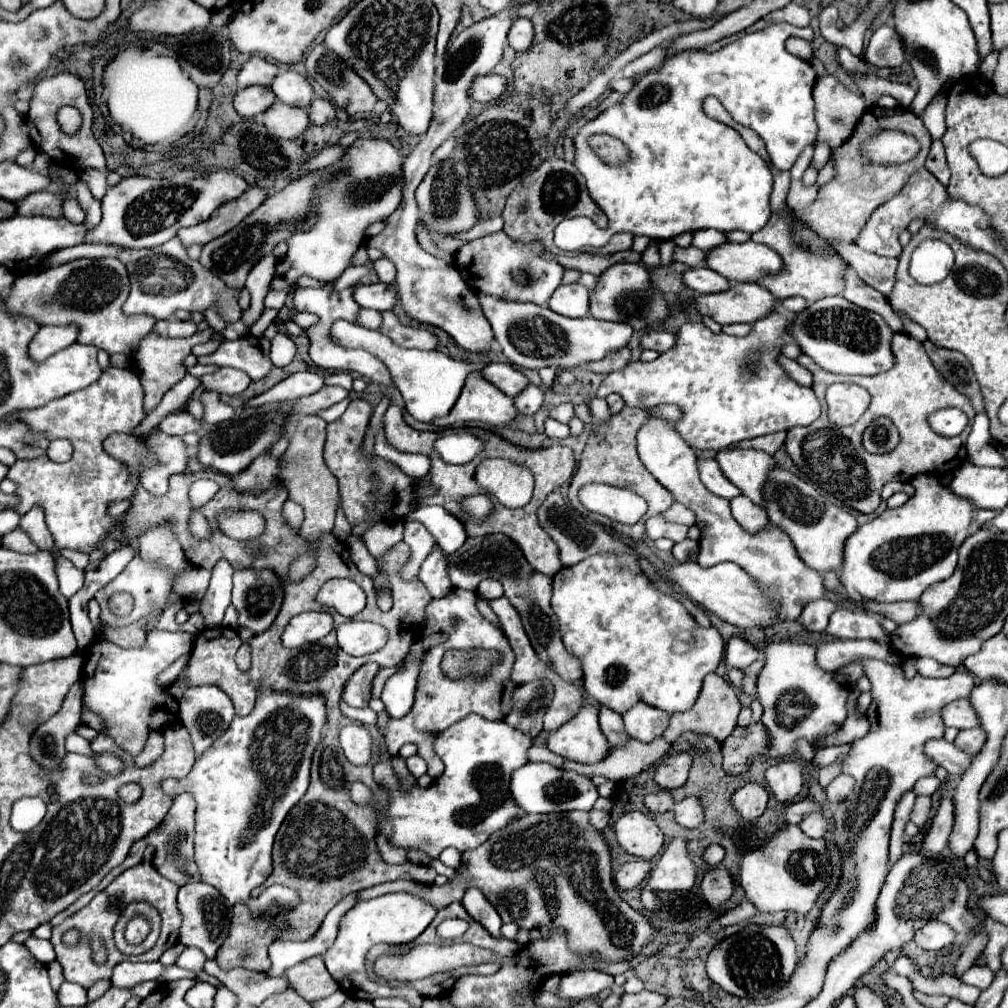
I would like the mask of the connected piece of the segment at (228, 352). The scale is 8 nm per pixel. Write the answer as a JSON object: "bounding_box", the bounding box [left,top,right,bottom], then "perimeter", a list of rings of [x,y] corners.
{"bounding_box":[200,336,272,382],"perimeter":[[[242,336],[238,340],[222,340],[220,348],[214,354],[200,356],[200,364],[212,364],[218,368],[230,366],[246,372],[252,382],[262,380],[272,370],[270,360],[270,340]]]}

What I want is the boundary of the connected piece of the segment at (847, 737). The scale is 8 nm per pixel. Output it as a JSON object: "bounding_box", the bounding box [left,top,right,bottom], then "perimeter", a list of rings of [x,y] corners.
{"bounding_box":[818,685,868,749],"perimeter":[[[855,685],[850,688],[850,694],[846,703],[847,717],[843,725],[834,734],[820,739],[818,749],[833,745],[852,743],[856,738],[862,738],[868,732],[868,720],[865,716],[856,713],[857,699],[860,691]]]}

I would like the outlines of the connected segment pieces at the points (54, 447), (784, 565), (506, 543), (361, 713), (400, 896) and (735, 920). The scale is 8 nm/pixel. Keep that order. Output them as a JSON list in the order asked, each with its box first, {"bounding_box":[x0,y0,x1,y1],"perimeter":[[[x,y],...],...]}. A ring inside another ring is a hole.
[{"bounding_box":[48,440,72,462],"perimeter":[[[52,440],[50,448],[48,448],[48,458],[54,462],[66,462],[72,458],[72,444],[70,440]]]},{"bounding_box":[638,414,824,620],"perimeter":[[[648,414],[648,420],[642,424],[638,432],[638,452],[650,452],[640,456],[644,466],[650,468],[650,474],[674,494],[676,502],[694,510],[696,526],[700,526],[702,530],[700,554],[698,554],[702,566],[712,566],[712,562],[738,564],[752,578],[756,578],[764,590],[774,592],[782,600],[782,612],[780,612],[782,620],[796,620],[808,602],[824,596],[822,576],[816,570],[810,570],[798,558],[794,544],[790,542],[790,538],[786,538],[782,530],[768,524],[760,534],[746,532],[732,518],[728,500],[712,494],[700,482],[698,466],[696,466],[696,450],[690,448],[686,440],[678,434],[674,422]]]},{"bounding_box":[450,534,582,678],"perimeter":[[[490,534],[482,538],[480,542],[470,548],[466,554],[450,558],[450,580],[454,588],[472,590],[476,588],[484,578],[494,578],[504,586],[504,596],[510,600],[510,604],[518,610],[522,616],[524,630],[532,642],[532,648],[544,662],[552,662],[554,670],[562,678],[582,678],[582,666],[578,658],[572,654],[568,656],[568,650],[564,648],[558,632],[558,620],[556,614],[550,608],[550,596],[552,596],[552,578],[532,570],[532,566],[526,562],[522,550],[504,534]]]},{"bounding_box":[340,702,378,724],"perimeter":[[[340,702],[340,710],[348,718],[352,718],[352,720],[356,720],[360,724],[376,724],[378,722],[376,712],[370,710],[370,708],[352,708],[352,706],[346,706],[346,702]]]},{"bounding_box":[324,892,438,1006],"perimeter":[[[390,892],[384,896],[372,898],[372,900],[358,902],[354,908],[350,908],[342,916],[338,936],[336,936],[334,944],[324,952],[324,964],[326,964],[328,972],[340,984],[340,988],[346,990],[346,994],[350,998],[372,1002],[374,998],[380,998],[380,996],[402,996],[402,998],[408,998],[414,1006],[420,1006],[422,996],[416,990],[390,988],[386,984],[372,982],[366,976],[364,958],[366,958],[368,950],[378,942],[390,942],[390,944],[412,942],[418,934],[422,934],[428,928],[428,924],[434,920],[436,912],[438,910],[430,902],[426,902],[422,896],[408,894],[408,892]]]},{"bounding_box":[718,900,758,926],"perimeter":[[[744,900],[740,906],[736,906],[734,910],[726,912],[724,916],[720,916],[718,922],[720,922],[722,926],[734,926],[734,924],[740,924],[740,922],[752,918],[756,912],[758,912],[756,906],[754,906],[752,902],[748,902],[748,900]]]}]

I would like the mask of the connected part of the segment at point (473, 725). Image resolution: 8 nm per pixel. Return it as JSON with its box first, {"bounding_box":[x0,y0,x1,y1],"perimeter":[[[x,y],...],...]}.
{"bounding_box":[374,714,532,858],"perimeter":[[[468,714],[435,738],[434,750],[445,765],[443,774],[430,788],[421,789],[416,784],[408,791],[400,788],[386,744],[382,744],[382,760],[374,766],[374,778],[380,787],[387,789],[389,804],[380,812],[378,834],[384,834],[392,846],[404,850],[420,848],[432,858],[438,858],[448,846],[460,852],[474,850],[490,834],[512,824],[514,818],[526,816],[514,798],[510,798],[510,774],[528,762],[530,744],[532,740],[526,734],[514,730],[504,720],[486,720],[478,714]]]}

